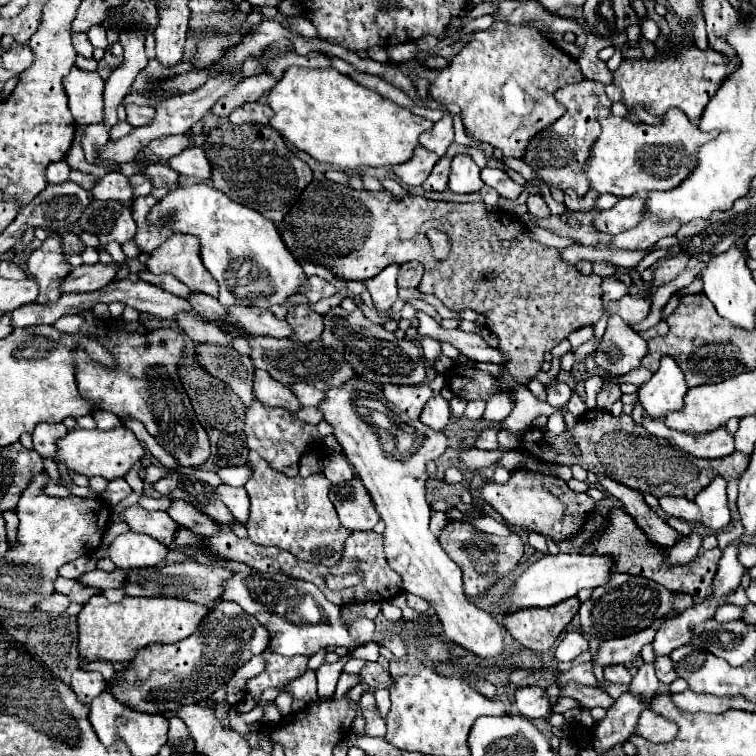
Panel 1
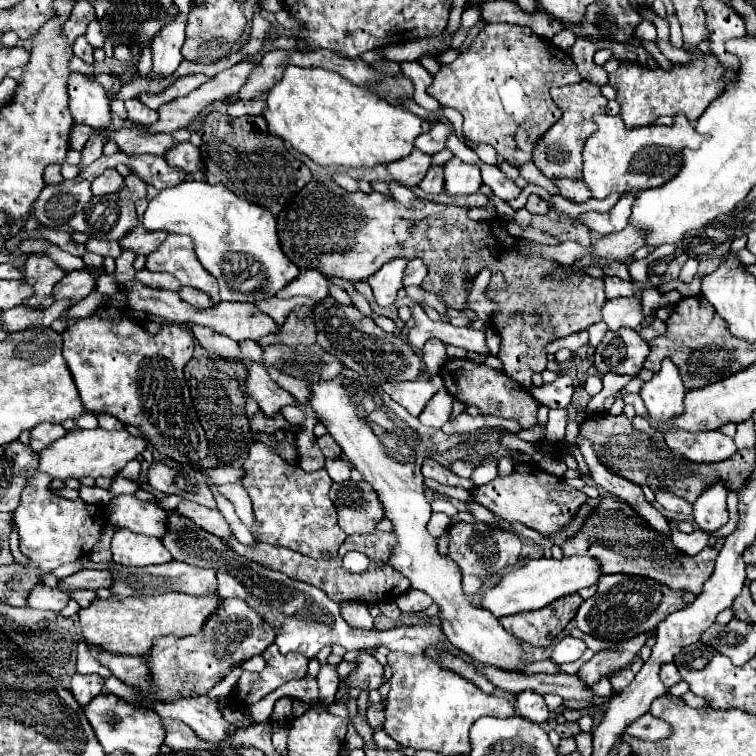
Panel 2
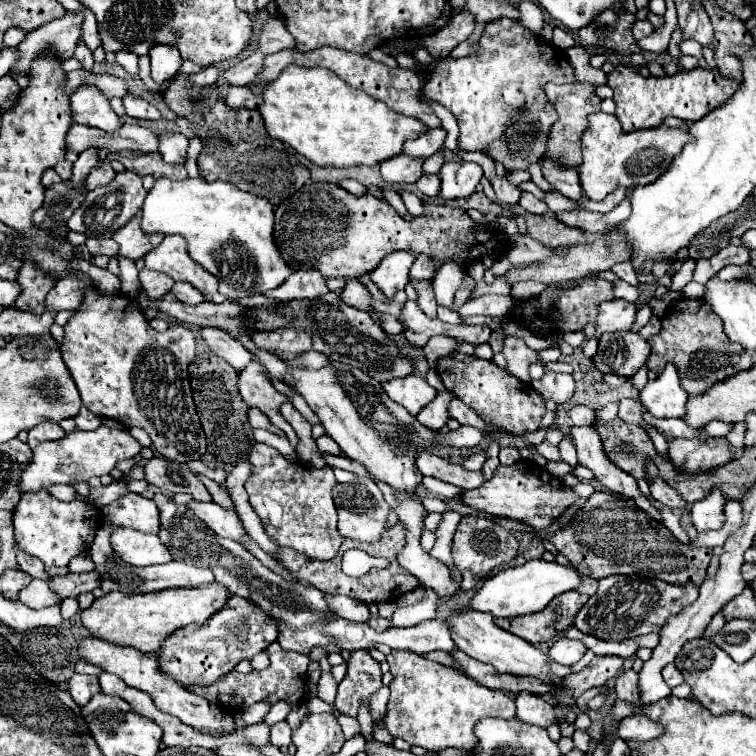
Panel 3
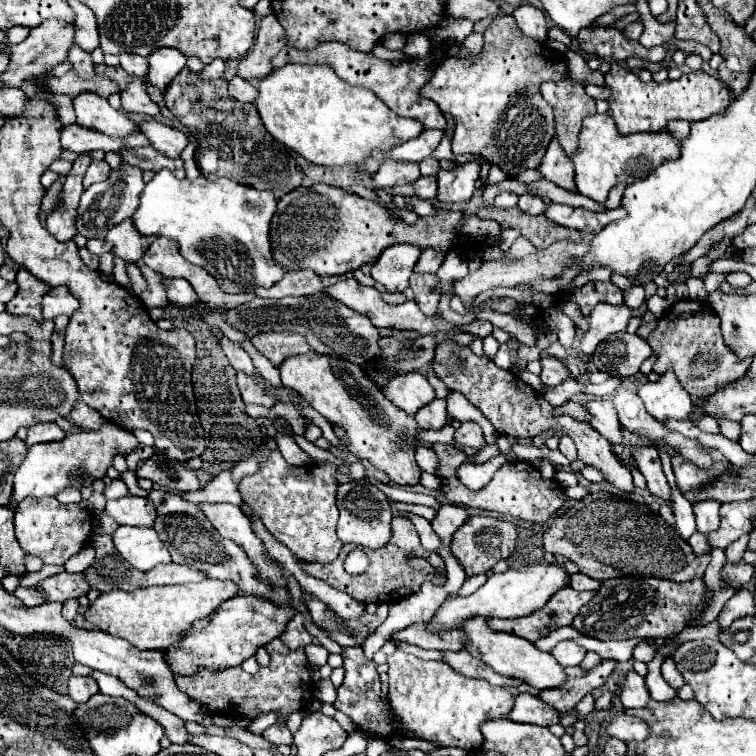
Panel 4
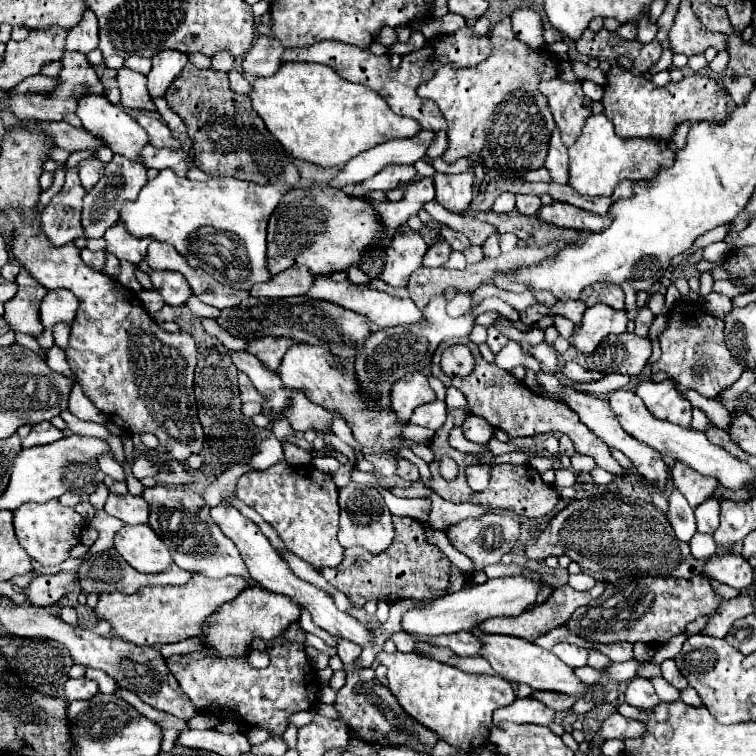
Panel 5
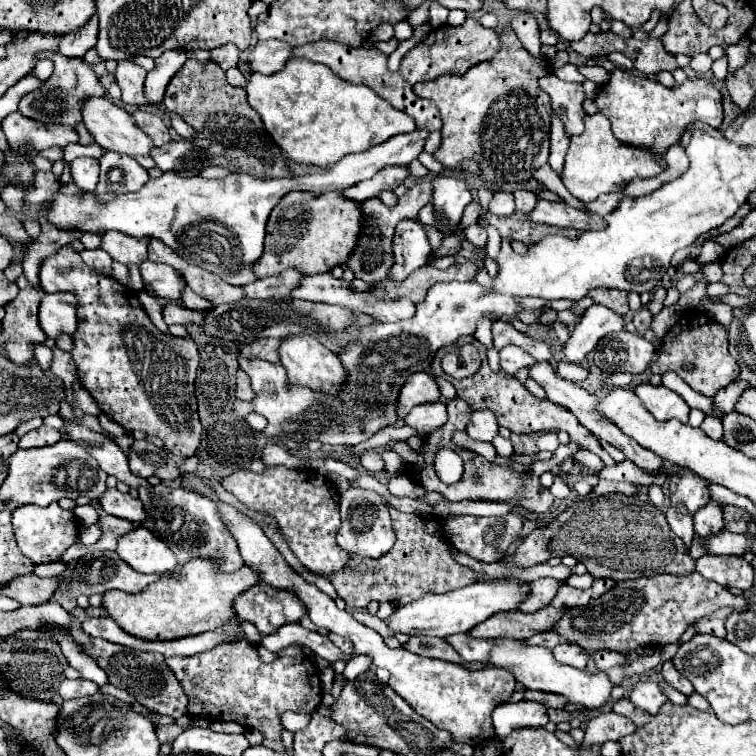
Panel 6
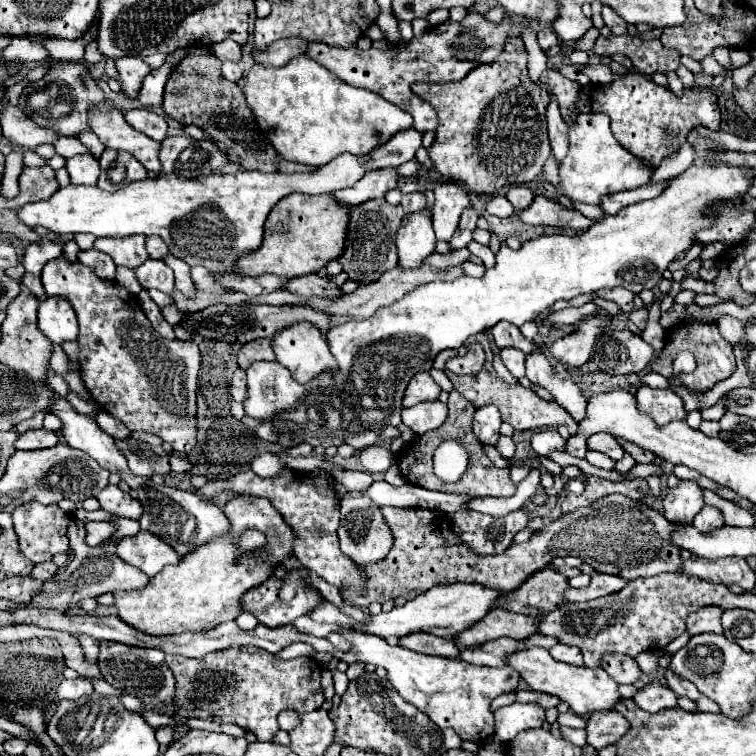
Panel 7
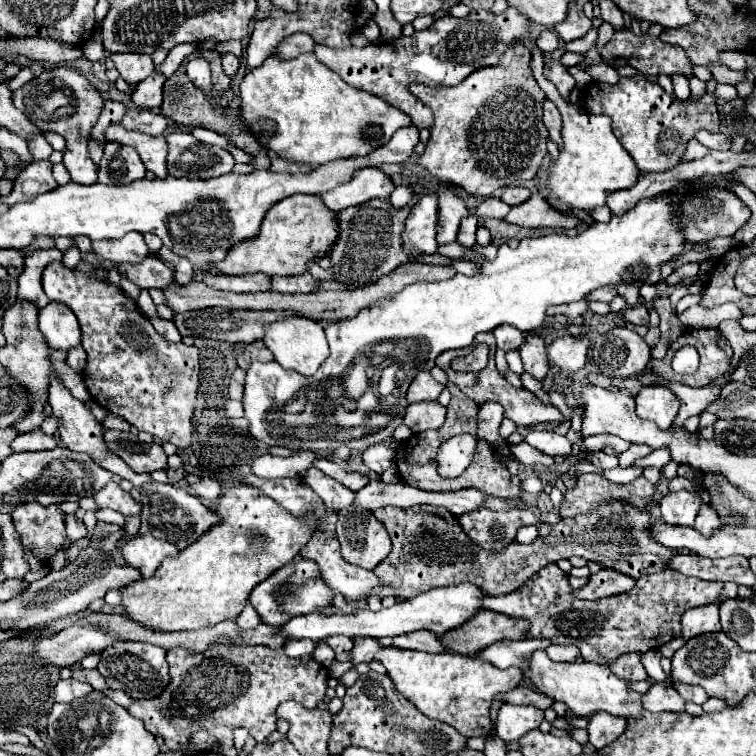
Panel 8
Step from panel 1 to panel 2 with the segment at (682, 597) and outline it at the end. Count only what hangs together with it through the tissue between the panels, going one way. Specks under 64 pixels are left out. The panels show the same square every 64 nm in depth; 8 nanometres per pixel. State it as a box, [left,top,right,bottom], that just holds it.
[578,574,694,642]

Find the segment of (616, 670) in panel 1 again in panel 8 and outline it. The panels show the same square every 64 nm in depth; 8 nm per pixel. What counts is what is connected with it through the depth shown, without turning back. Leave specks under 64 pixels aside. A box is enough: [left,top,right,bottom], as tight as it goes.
[642,682,684,712]

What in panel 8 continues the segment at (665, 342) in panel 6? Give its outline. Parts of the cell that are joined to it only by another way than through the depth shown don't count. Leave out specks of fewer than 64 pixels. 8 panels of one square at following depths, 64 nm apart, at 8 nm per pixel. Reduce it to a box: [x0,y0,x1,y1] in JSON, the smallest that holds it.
[652,328,732,388]

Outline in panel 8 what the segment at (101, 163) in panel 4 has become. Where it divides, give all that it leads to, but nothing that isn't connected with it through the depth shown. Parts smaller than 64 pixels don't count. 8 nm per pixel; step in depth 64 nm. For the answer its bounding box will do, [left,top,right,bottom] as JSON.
[14,66,104,184]

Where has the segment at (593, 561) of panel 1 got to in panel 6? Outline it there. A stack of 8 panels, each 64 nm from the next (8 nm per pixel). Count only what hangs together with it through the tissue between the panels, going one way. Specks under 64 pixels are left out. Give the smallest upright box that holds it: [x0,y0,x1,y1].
[388,580,528,636]

